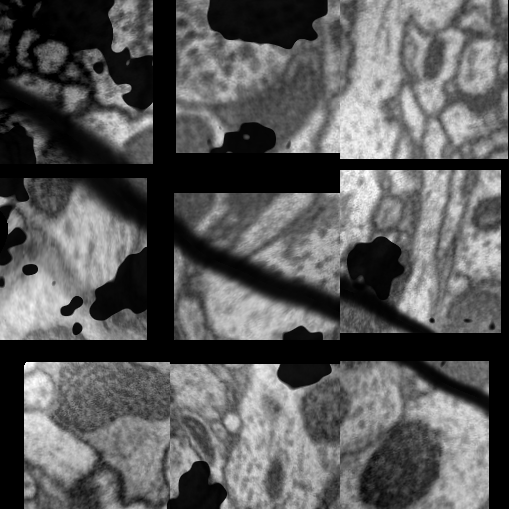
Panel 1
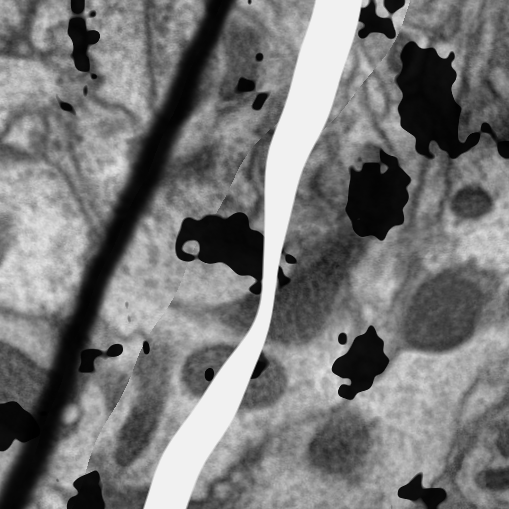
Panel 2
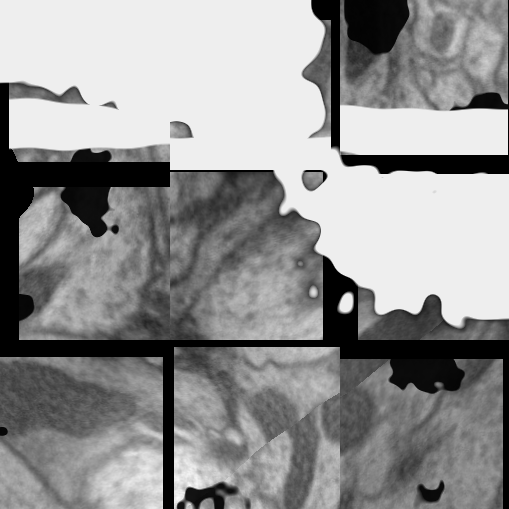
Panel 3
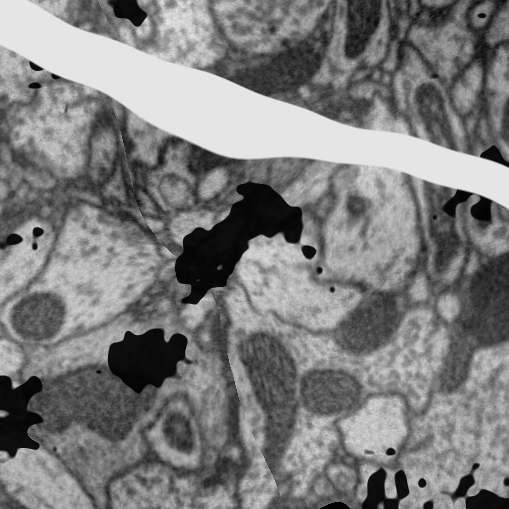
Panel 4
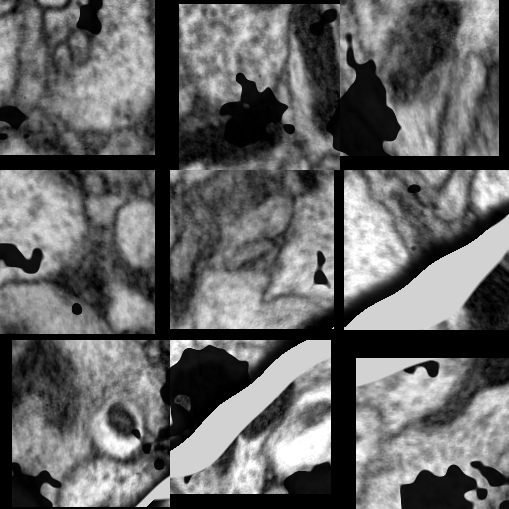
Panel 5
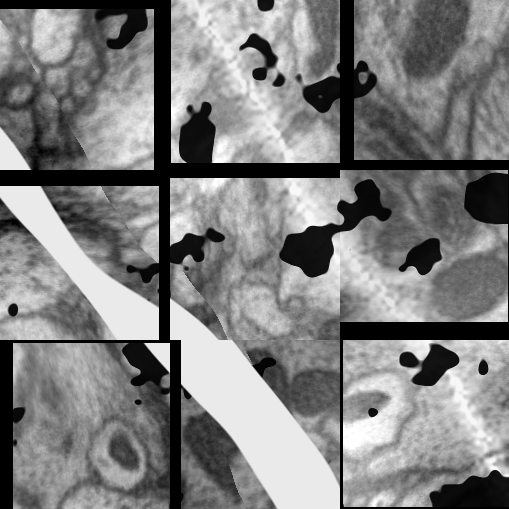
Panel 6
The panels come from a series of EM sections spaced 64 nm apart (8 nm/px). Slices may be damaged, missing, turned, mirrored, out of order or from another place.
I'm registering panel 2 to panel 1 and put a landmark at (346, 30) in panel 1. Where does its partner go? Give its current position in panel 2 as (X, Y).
(255, 38)

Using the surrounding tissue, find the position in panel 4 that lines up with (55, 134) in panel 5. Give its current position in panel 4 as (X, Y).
(124, 211)

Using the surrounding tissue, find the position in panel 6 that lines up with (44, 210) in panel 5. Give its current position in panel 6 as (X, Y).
(43, 262)

